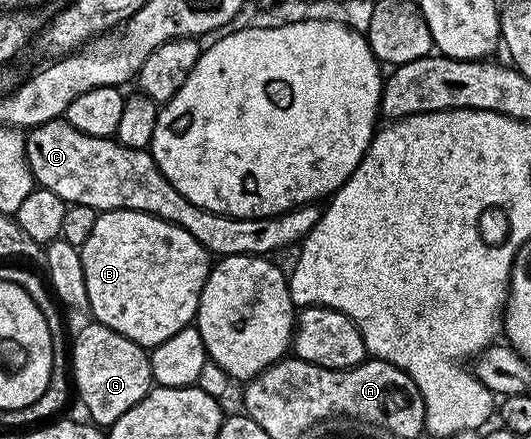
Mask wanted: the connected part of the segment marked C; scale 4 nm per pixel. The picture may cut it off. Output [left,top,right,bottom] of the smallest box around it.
[25,118,323,258]

